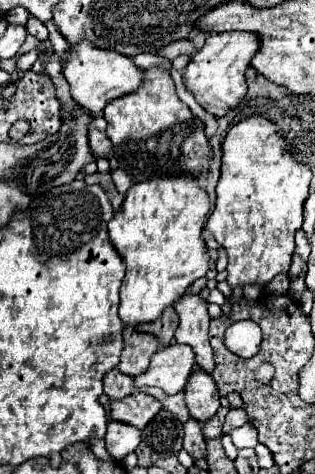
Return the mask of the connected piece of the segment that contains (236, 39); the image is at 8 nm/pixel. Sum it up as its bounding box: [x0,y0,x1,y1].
[183,31,261,117]

